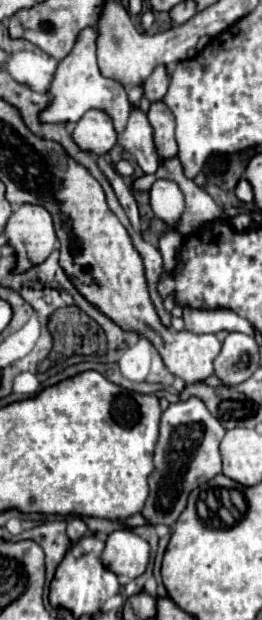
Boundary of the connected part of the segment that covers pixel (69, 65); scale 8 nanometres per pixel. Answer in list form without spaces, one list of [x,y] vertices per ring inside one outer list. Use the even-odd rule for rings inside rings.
[[[88,27],[80,31],[72,51],[58,63],[54,79],[50,83],[50,103],[44,111],[40,111],[40,123],[76,123],[86,111],[100,109],[110,115],[116,133],[122,133],[130,115],[130,103],[126,97],[126,89],[114,79],[106,79],[100,75],[96,65],[96,29]]]

